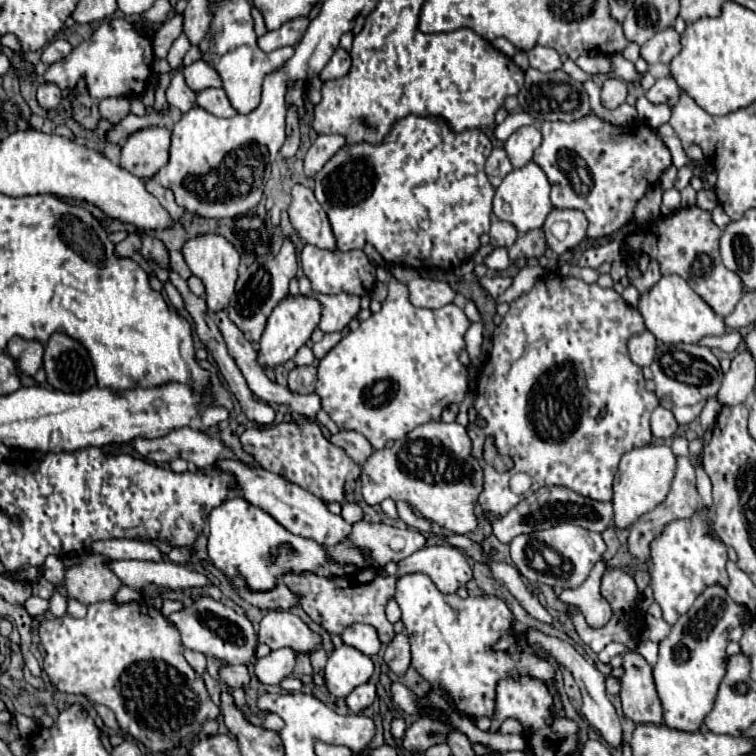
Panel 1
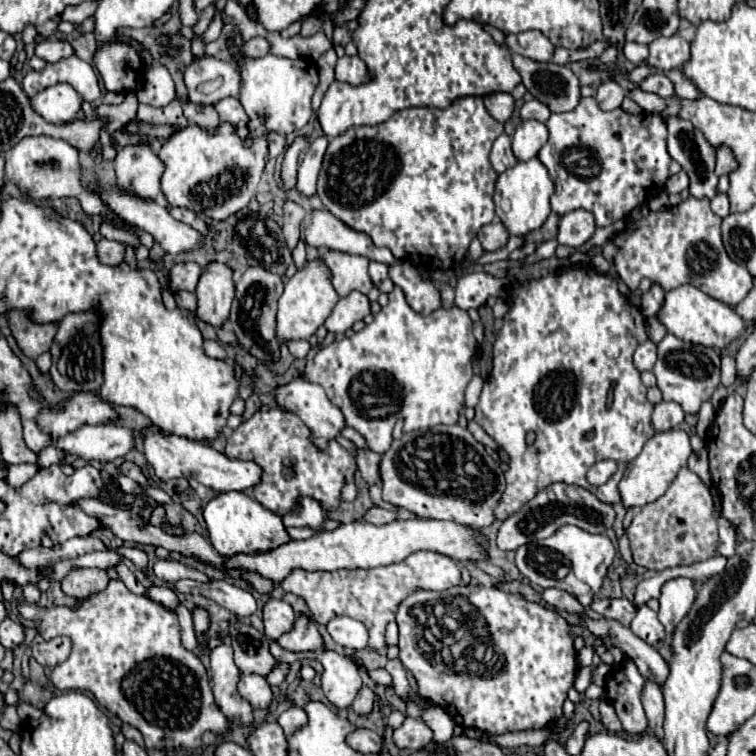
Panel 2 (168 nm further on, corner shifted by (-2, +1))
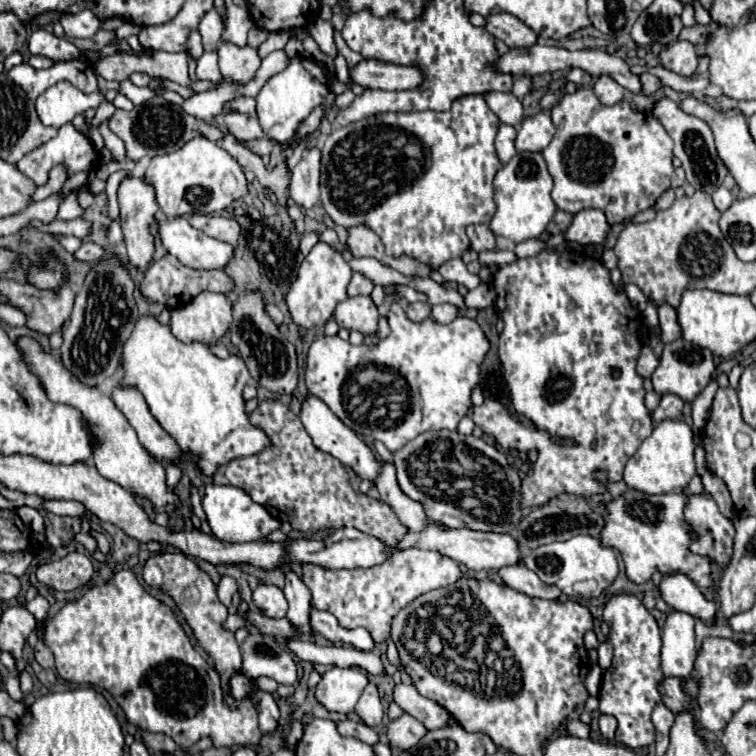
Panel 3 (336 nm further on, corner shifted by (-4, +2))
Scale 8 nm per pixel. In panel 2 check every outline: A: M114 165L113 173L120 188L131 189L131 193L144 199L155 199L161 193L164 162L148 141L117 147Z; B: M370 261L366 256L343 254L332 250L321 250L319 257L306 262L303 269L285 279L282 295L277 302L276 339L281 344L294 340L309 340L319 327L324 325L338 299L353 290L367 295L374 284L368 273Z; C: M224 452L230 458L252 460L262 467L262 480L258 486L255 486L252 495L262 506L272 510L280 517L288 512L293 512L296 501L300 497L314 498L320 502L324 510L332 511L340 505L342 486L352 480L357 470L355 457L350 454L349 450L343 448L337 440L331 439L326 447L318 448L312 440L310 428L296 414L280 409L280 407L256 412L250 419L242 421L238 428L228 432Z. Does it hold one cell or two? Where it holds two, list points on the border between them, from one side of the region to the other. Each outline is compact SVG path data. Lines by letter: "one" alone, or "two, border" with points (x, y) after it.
A: one
B: two, border (319, 257), (329, 272), (333, 289), (340, 297)
C: one

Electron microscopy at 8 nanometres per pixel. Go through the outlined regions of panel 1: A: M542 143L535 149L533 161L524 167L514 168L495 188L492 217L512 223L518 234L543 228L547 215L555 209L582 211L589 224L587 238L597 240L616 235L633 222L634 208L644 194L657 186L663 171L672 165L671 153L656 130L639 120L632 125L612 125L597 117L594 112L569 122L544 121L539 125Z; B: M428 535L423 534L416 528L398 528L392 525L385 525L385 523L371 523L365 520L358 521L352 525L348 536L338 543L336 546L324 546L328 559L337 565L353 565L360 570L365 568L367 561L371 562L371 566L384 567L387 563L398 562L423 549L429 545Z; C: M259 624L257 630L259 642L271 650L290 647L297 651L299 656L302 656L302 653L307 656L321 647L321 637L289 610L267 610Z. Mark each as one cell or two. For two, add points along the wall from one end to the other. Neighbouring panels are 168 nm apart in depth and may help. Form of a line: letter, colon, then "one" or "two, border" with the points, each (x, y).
A: two, border (533, 159), (547, 177), (550, 185), (550, 201), (553, 207)
B: one
C: one

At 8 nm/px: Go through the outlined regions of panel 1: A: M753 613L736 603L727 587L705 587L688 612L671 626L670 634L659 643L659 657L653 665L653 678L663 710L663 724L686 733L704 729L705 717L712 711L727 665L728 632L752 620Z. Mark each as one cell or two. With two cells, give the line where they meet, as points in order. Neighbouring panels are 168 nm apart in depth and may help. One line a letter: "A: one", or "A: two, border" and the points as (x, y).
A: one

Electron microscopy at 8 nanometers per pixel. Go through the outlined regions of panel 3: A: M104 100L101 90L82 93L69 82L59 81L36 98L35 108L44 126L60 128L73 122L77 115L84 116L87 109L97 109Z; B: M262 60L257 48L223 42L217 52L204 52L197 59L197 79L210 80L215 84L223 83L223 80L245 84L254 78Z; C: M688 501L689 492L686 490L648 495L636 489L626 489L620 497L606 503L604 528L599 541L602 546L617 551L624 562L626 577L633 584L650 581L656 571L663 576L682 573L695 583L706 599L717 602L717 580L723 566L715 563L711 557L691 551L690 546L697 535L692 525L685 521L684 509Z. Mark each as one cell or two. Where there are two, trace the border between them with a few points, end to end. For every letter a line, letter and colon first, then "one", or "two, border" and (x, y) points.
A: one
B: two, border (217, 52), (218, 67), (223, 79)
C: one

